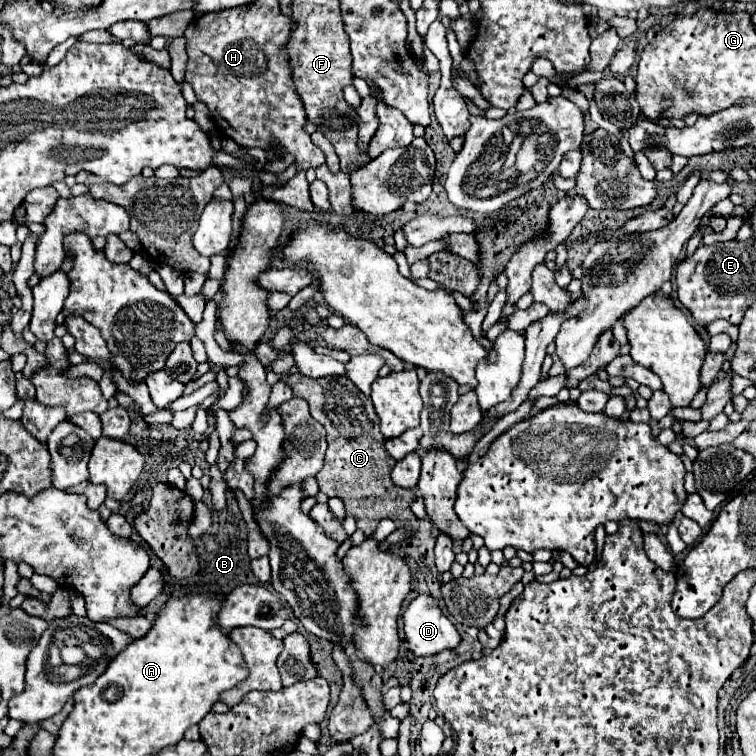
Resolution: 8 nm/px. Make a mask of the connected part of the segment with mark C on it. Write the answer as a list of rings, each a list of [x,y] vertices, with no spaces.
[[[291,373],[281,377],[293,389],[295,397],[303,397],[309,403],[311,417],[319,421],[327,431],[327,457],[323,469],[317,473],[319,491],[327,497],[339,497],[345,503],[345,515],[355,517],[357,529],[371,537],[381,519],[395,521],[397,529],[411,529],[411,537],[419,529],[419,519],[411,511],[411,503],[417,499],[413,489],[397,487],[391,481],[391,469],[395,459],[385,449],[385,437],[381,437],[377,425],[379,417],[373,403],[363,395],[349,377],[321,377],[309,379],[301,373]]]

